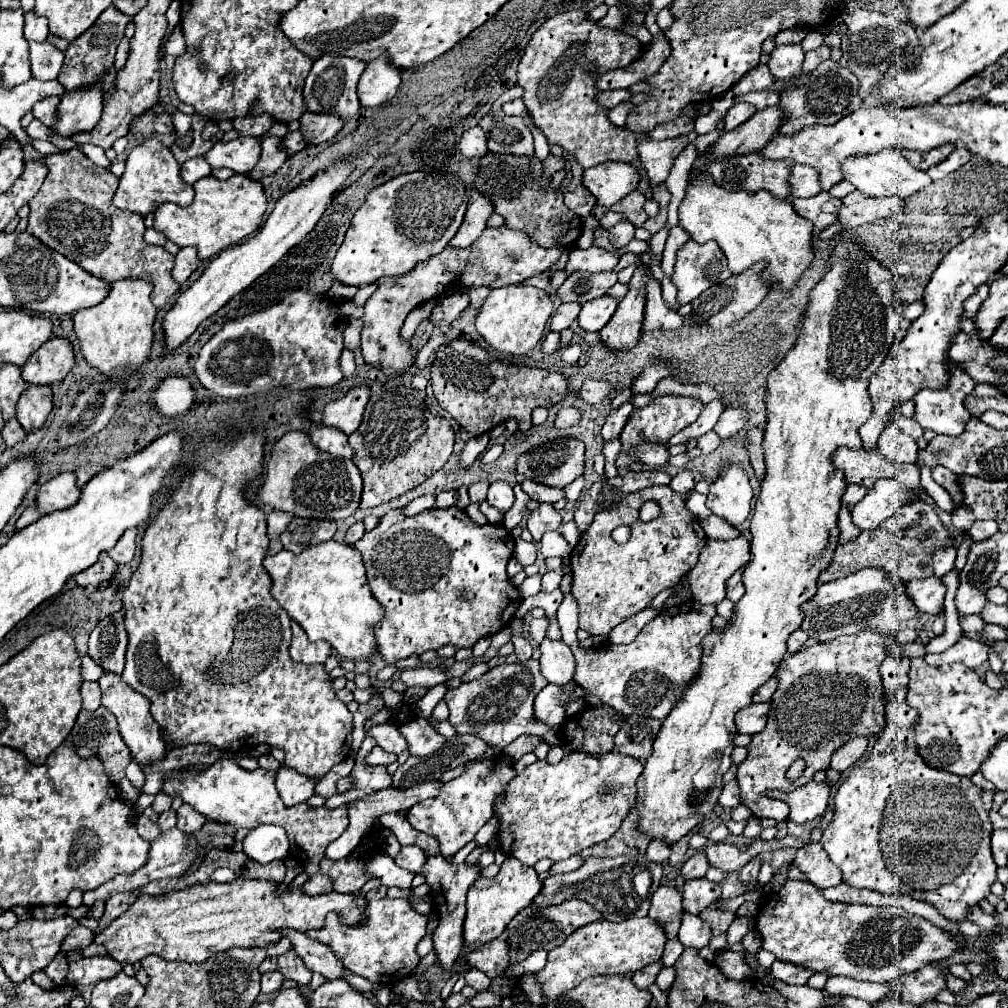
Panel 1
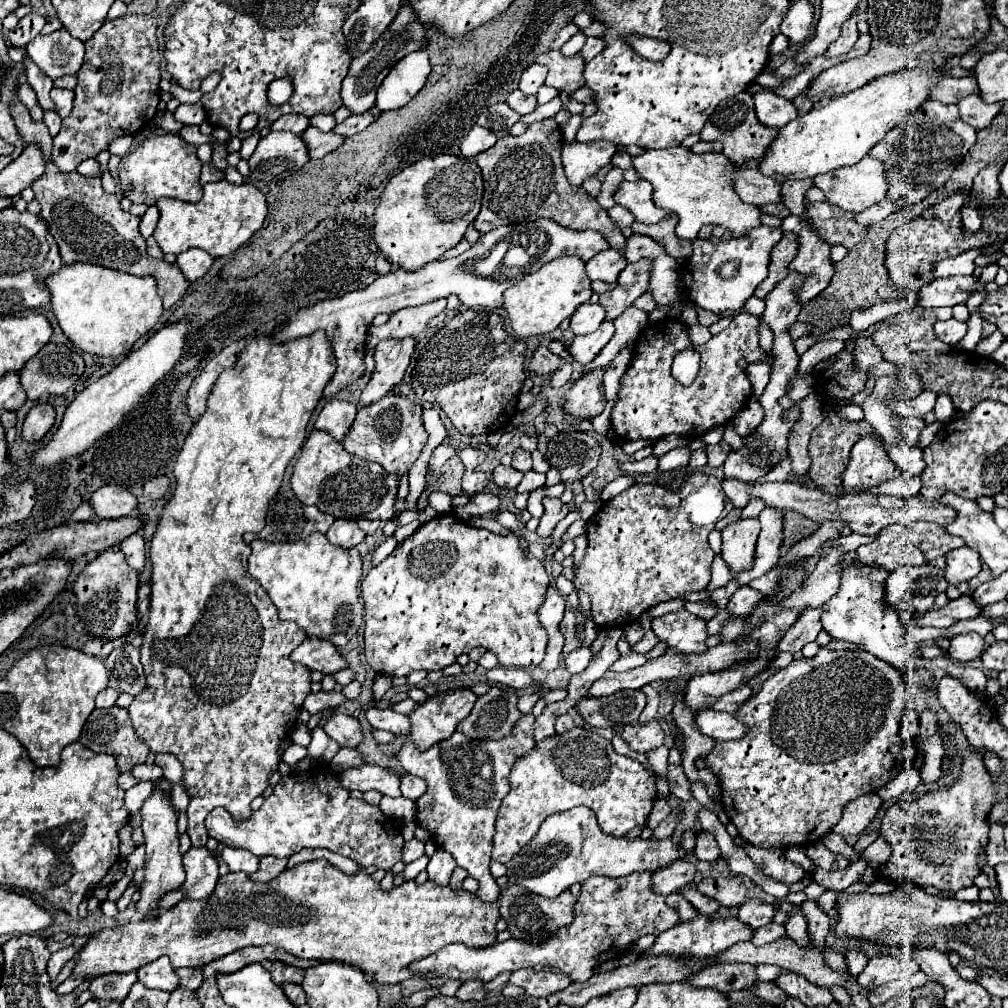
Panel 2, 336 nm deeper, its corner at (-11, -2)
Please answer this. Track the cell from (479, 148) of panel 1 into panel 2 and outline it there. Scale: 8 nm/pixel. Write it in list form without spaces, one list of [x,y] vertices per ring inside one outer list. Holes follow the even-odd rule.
[[[474,126],[474,128],[468,132],[468,136],[464,138],[460,150],[462,150],[462,156],[474,158],[474,156],[478,156],[480,152],[488,150],[490,146],[494,146],[494,144],[496,144],[496,136],[494,136],[490,130],[480,128],[480,126]]]

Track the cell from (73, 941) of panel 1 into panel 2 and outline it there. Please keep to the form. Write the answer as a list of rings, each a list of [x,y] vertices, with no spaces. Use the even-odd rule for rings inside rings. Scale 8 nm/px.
[[[178,890],[168,892],[168,894],[164,894],[164,896],[158,900],[158,910],[168,910],[170,906],[176,906],[180,900],[182,900],[182,894],[180,894]]]

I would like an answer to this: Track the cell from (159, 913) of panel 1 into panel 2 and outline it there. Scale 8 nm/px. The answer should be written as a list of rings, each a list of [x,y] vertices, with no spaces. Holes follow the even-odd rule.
[[[314,860],[286,868],[276,880],[266,884],[252,882],[244,872],[230,872],[226,876],[220,876],[216,890],[208,898],[182,900],[174,908],[160,912],[156,918],[102,930],[94,934],[78,954],[74,974],[94,978],[108,972],[132,972],[160,956],[168,956],[174,968],[200,968],[246,946],[276,944],[276,948],[282,948],[296,958],[348,962],[364,970],[374,982],[398,984],[412,976],[412,972],[408,970],[410,962],[426,958],[446,944],[462,942],[474,948],[494,944],[496,920],[496,902],[482,902],[480,898],[476,898],[476,894],[466,890],[450,890],[450,886],[440,888],[432,882],[418,886],[414,880],[410,880],[394,886],[390,892],[384,892],[380,884],[374,882],[366,872],[348,876],[328,860]]]

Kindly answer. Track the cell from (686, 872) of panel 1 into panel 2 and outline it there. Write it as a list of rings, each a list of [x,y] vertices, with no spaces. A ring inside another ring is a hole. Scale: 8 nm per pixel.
[[[676,860],[670,866],[666,866],[666,870],[656,870],[652,876],[652,886],[658,894],[672,894],[678,892],[686,886],[692,884],[696,874],[696,868],[692,862],[688,860]]]

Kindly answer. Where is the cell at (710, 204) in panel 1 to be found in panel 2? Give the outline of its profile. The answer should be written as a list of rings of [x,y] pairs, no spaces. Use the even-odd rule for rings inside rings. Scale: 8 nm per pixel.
[[[682,146],[664,150],[646,150],[642,156],[632,158],[636,172],[654,186],[654,204],[678,216],[676,236],[696,240],[702,226],[712,226],[714,238],[722,238],[728,230],[732,238],[740,238],[744,230],[762,226],[762,210],[746,204],[732,186],[736,166],[724,154],[694,154]]]

